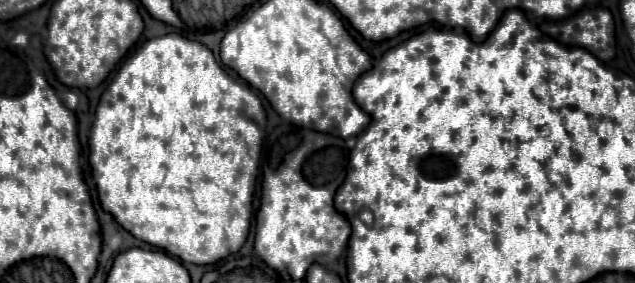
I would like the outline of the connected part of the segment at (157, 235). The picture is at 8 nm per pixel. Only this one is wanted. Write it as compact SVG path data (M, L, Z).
M168 34L162 38L152 38L144 42L140 48L136 48L122 66L118 68L112 84L102 92L98 108L96 108L96 118L90 128L90 168L92 168L92 178L98 188L98 198L102 208L114 216L114 220L128 230L134 238L162 248L168 254L180 258L182 262L188 264L214 264L230 254L236 254L242 244L248 238L250 230L250 216L252 216L252 190L254 190L254 180L258 176L259 157L264 138L264 126L266 126L266 114L262 108L260 98L254 94L254 90L242 82L240 78L234 78L228 74L212 56L212 52L200 44L186 40L178 34Z

